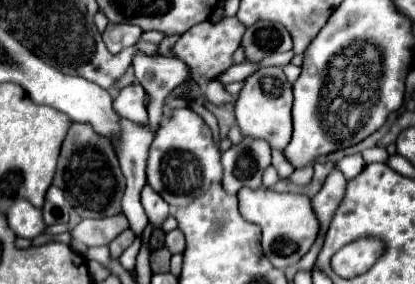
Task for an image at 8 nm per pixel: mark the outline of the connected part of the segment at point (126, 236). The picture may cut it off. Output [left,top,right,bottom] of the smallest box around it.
[109,230,135,260]

